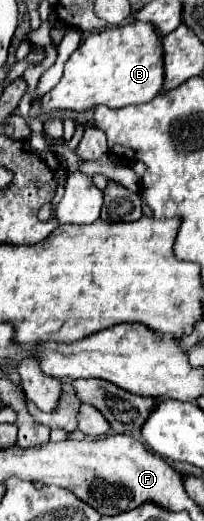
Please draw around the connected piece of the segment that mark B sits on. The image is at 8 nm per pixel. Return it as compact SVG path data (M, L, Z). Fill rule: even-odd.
M134 21L122 27L106 27L84 39L64 65L60 83L42 97L44 113L52 109L86 111L102 103L110 109L138 105L154 99L164 87L162 35L148 21Z

